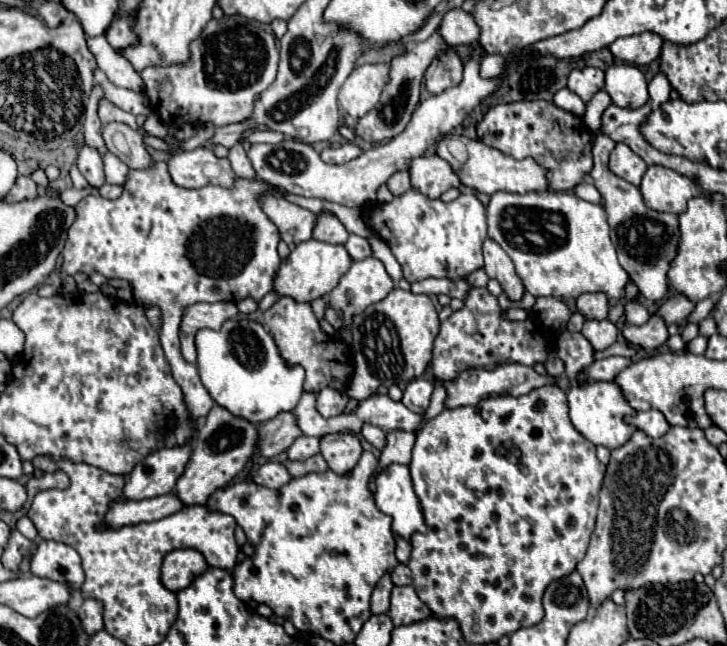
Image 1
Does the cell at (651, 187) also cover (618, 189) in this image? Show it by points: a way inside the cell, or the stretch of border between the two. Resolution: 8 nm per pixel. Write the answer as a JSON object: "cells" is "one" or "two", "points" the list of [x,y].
{"cells":"two","points":[[639,187],[644,202],[646,203],[646,206],[648,206],[648,208],[656,210],[656,212],[667,212],[678,215]]}

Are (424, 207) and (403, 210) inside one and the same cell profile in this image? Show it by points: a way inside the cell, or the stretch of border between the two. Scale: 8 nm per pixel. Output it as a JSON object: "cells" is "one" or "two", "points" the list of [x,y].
{"cells":"one","points":[[420,201]]}

